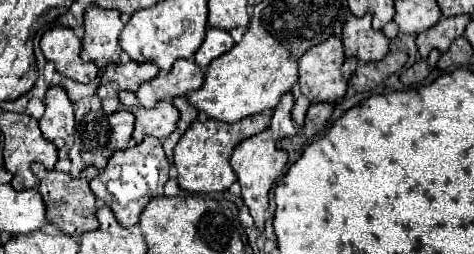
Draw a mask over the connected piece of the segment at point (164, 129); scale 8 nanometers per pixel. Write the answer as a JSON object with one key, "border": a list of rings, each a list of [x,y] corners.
{"border":[[[119,91],[119,101],[121,101],[121,107],[131,111],[137,119],[135,133],[133,133],[135,141],[141,141],[147,135],[163,139],[175,129],[179,121],[179,111],[173,107],[171,101],[159,101],[155,109],[143,109],[135,93],[127,93],[127,91]]]}

